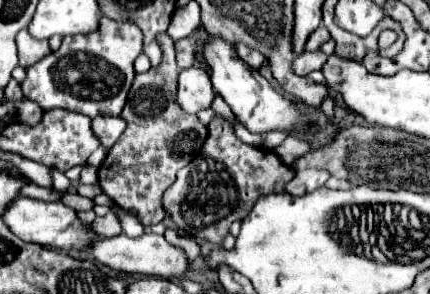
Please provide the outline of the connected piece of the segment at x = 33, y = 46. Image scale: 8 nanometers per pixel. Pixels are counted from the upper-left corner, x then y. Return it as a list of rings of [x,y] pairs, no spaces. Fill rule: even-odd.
[[[23,30],[19,36],[17,36],[17,46],[19,46],[19,64],[21,66],[31,66],[35,62],[39,62],[43,56],[47,56],[51,50],[49,50],[49,44],[45,40],[33,40],[29,38],[27,30]]]

